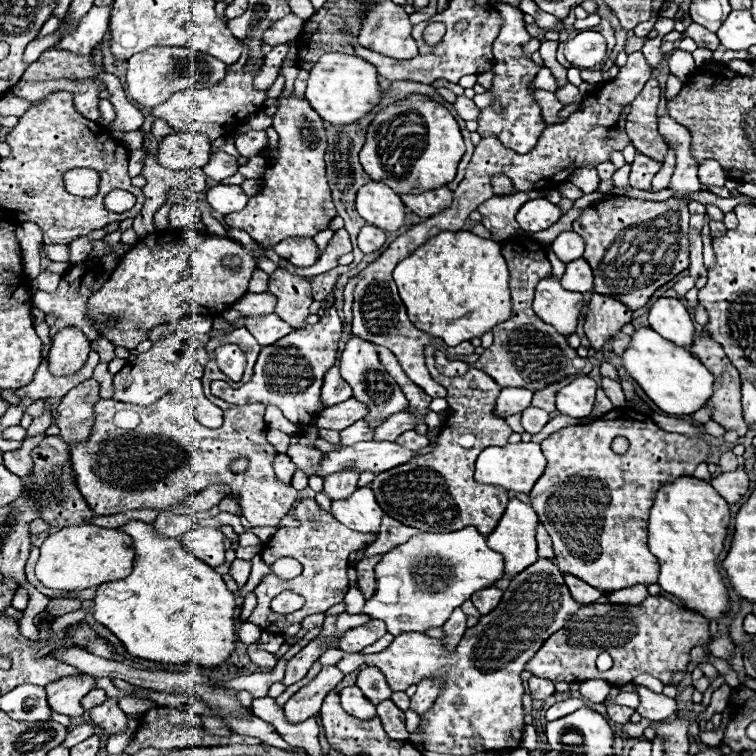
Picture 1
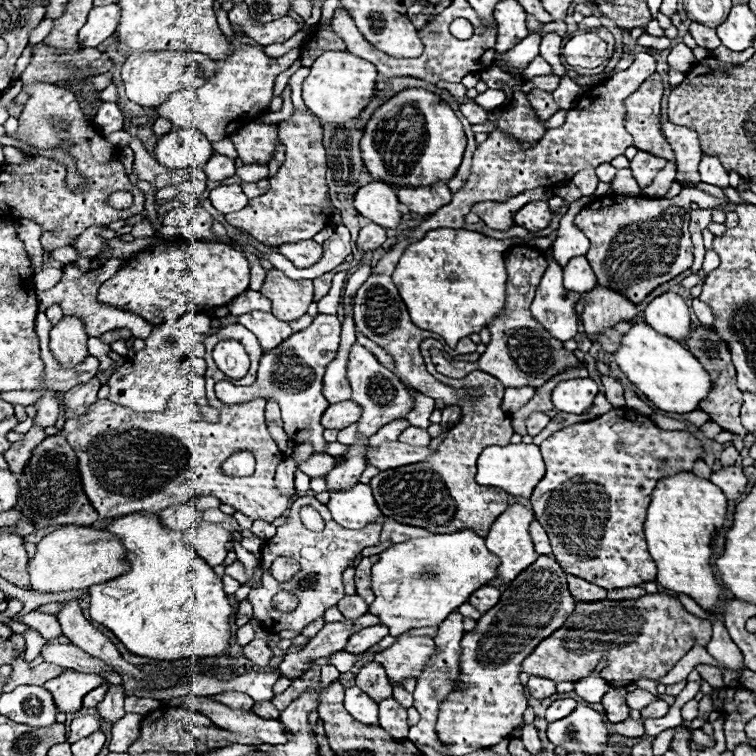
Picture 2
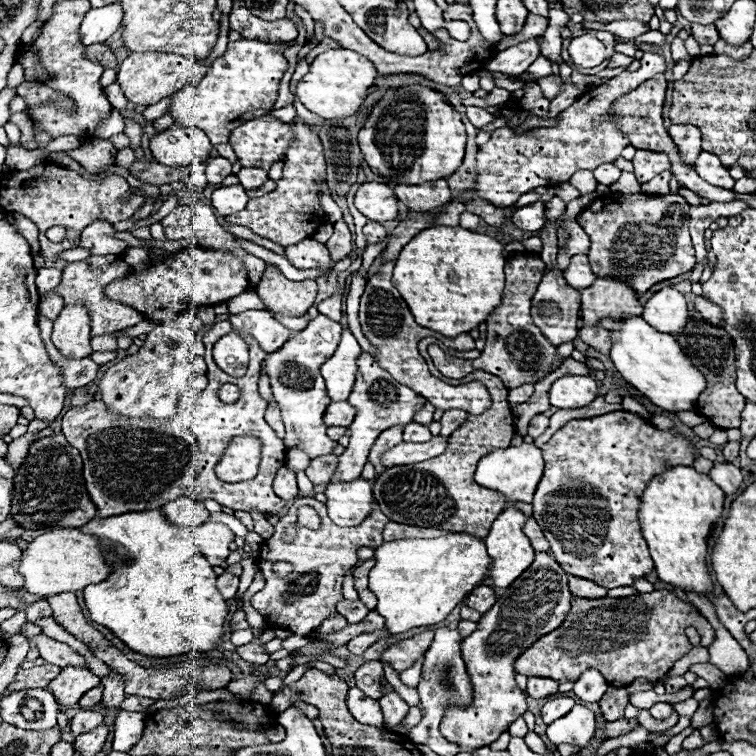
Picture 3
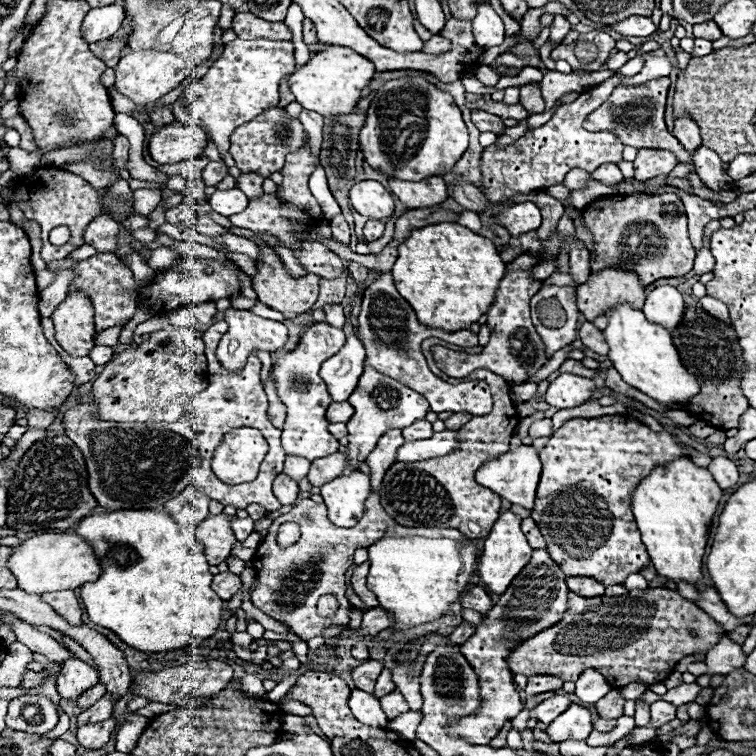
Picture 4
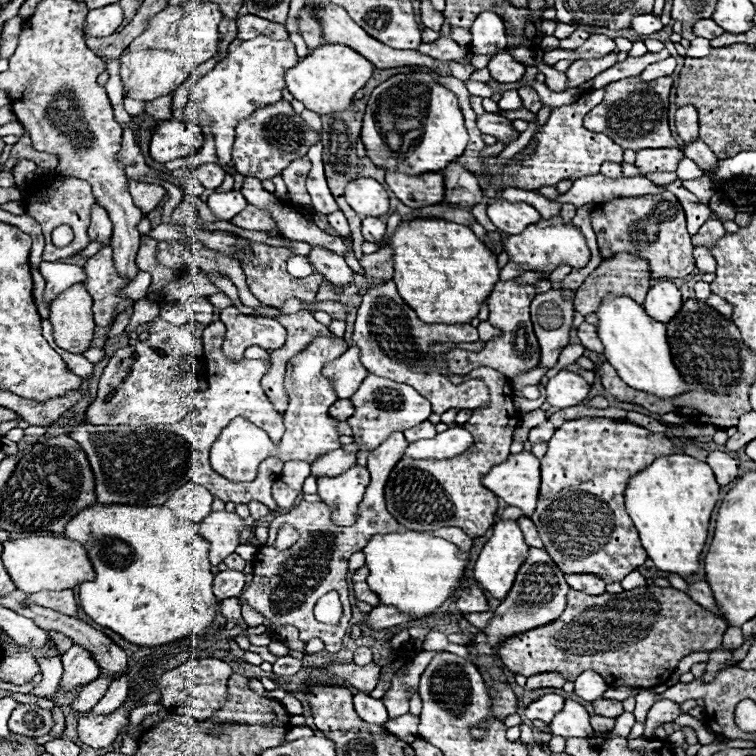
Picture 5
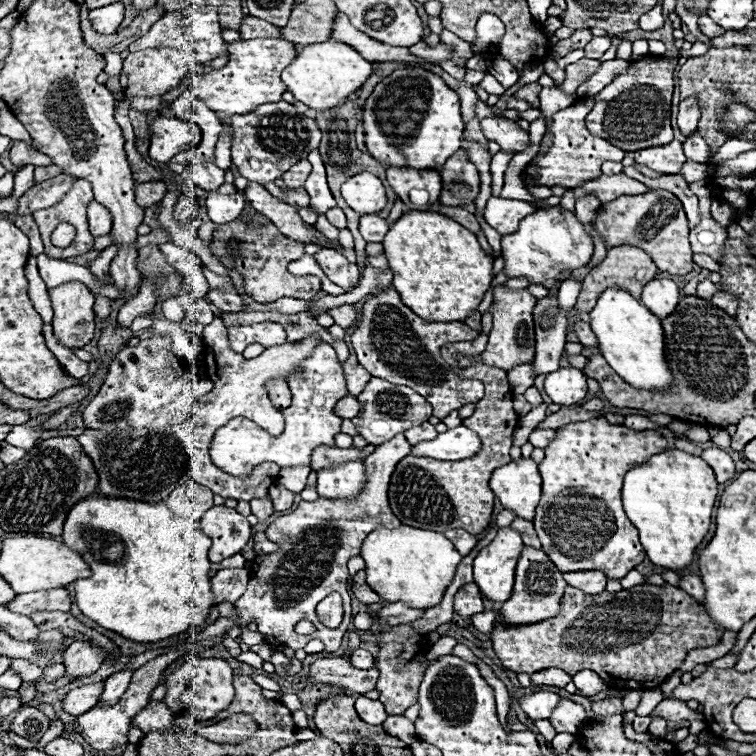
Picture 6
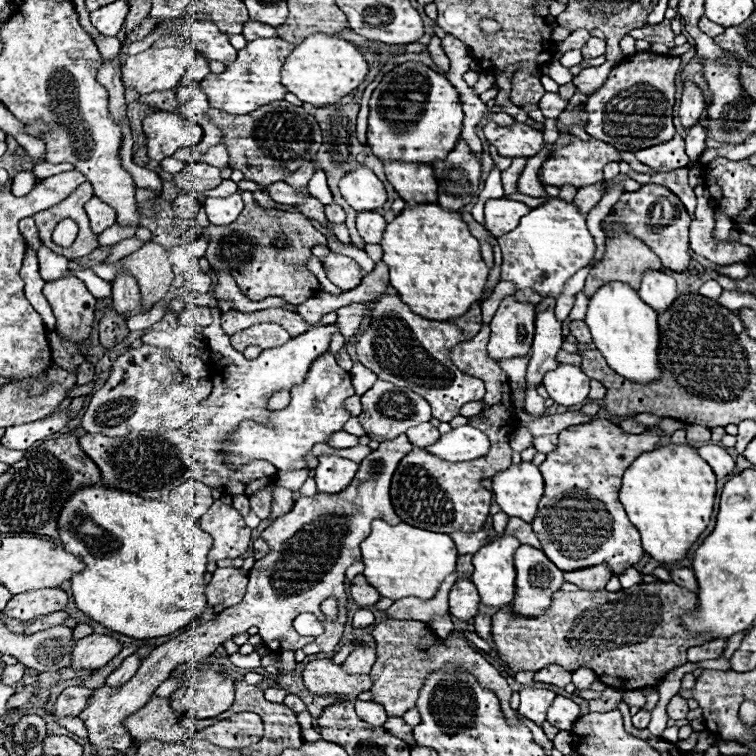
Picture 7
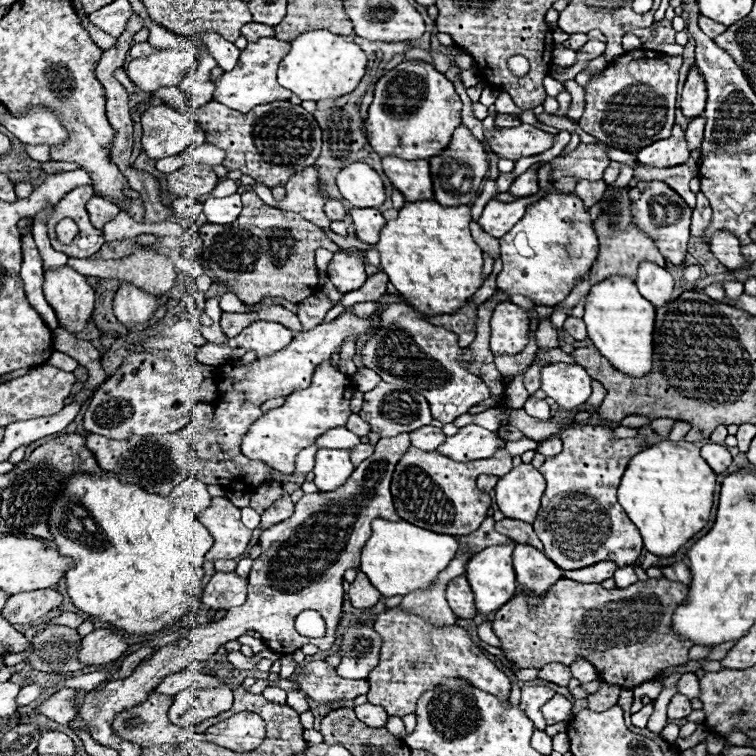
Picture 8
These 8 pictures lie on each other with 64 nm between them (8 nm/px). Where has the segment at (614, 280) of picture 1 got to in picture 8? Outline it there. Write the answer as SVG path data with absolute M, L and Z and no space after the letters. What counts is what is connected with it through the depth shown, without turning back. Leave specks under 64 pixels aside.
M658 180L638 182L638 186L630 190L630 200L636 226L656 242L668 264L682 264L686 256L686 244L690 240L692 208L688 208L688 204L684 204L684 200L672 192L672 188L668 188L668 184L660 184Z

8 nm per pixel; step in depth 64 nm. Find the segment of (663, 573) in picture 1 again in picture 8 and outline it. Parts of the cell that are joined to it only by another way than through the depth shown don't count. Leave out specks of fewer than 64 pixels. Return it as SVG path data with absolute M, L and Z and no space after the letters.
M664 440L644 448L632 458L618 488L618 502L638 526L648 552L656 556L672 556L706 526L714 502L714 472L724 472L730 462L732 456L726 446L704 444L700 456L700 448L686 440Z

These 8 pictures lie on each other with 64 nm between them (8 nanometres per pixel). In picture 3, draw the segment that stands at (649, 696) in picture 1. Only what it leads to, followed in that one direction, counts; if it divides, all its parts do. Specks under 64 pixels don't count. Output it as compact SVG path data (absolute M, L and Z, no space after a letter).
M656 702L652 708L650 708L650 714L656 718L656 720L666 720L674 714L674 706L668 704L668 702Z

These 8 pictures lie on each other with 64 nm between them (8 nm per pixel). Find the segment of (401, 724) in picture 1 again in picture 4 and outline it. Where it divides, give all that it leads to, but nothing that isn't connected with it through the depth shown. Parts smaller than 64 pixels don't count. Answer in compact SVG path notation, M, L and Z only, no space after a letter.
M398 688L394 692L390 692L390 694L386 694L380 702L382 702L382 708L384 708L388 720L392 720L392 718L396 718L396 716L400 716L400 714L404 714L404 712L410 710Z

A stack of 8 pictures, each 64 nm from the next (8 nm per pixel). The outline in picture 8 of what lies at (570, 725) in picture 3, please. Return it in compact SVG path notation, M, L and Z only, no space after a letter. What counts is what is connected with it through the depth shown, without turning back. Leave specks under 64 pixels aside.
M554 694L542 706L542 714L544 714L544 720L546 720L548 726L558 724L558 722L568 722L570 720L570 714L572 714L572 704L562 694Z

